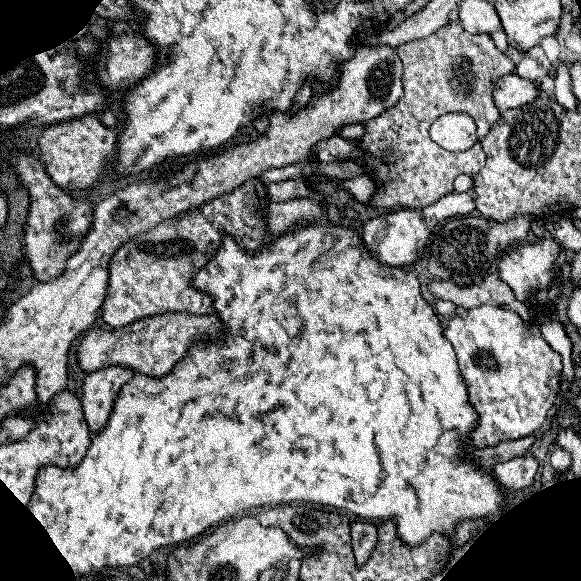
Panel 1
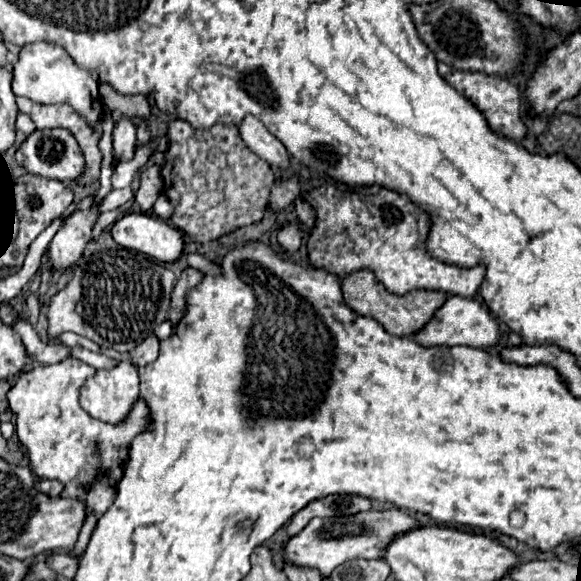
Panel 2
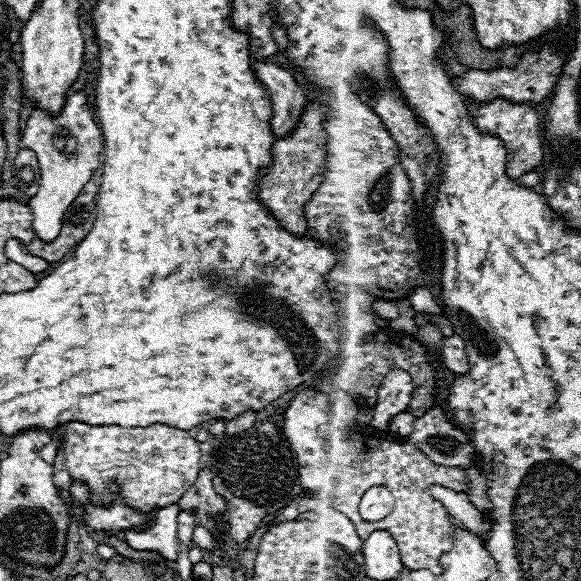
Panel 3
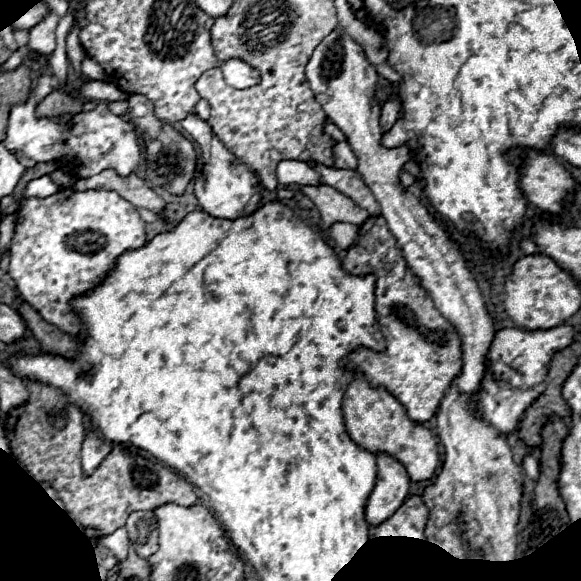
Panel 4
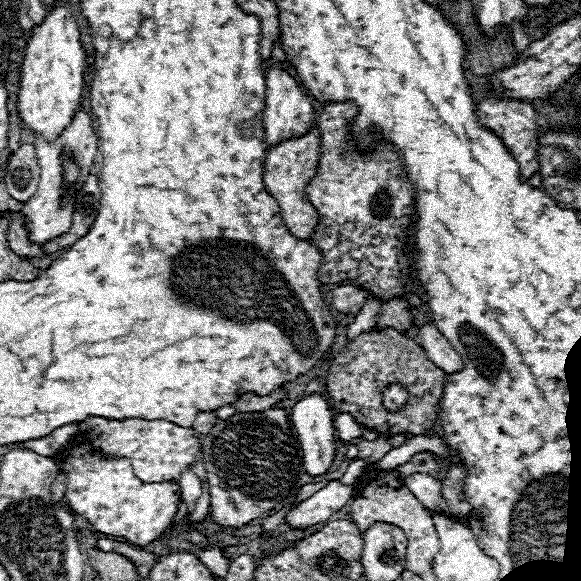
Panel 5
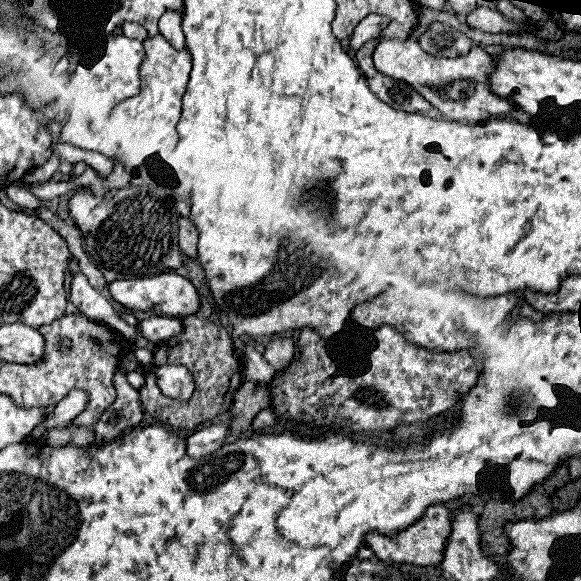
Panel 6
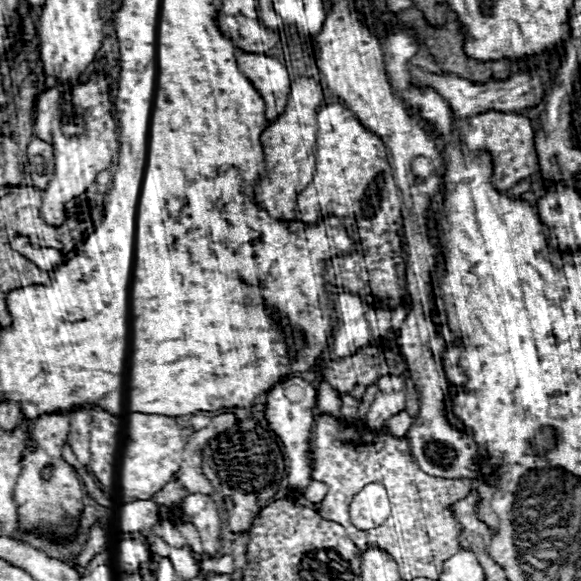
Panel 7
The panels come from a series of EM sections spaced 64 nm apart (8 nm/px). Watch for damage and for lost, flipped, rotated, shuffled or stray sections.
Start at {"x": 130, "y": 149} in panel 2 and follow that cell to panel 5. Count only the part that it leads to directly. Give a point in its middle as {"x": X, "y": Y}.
{"x": 427, "y": 489}

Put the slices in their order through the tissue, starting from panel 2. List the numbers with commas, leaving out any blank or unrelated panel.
2, 5, 6, 3, 7, 1, 4

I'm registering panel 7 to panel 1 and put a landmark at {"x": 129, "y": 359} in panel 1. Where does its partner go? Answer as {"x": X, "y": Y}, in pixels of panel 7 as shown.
{"x": 284, "y": 114}

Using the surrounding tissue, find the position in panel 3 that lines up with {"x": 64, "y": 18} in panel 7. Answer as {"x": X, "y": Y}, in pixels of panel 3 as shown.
{"x": 45, "y": 24}

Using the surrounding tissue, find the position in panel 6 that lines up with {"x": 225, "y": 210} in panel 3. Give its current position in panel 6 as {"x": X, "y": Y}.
{"x": 380, "y": 236}

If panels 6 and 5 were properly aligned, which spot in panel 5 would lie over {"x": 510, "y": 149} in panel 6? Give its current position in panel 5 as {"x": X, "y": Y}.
{"x": 120, "y": 88}

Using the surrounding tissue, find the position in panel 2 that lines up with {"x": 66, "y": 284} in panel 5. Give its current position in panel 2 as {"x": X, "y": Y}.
{"x": 257, "y": 513}

